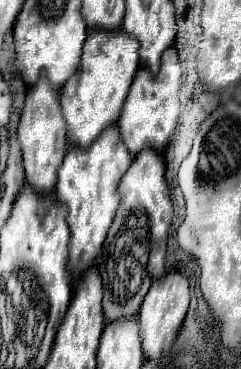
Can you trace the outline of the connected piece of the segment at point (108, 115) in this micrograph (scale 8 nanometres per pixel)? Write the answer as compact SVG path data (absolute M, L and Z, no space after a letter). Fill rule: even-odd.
M92 29L88 33L86 45L82 47L82 63L78 67L78 73L66 81L60 97L70 143L86 149L104 127L110 127L118 121L136 71L138 41L134 41L134 37L126 37L126 33L122 31L106 33L102 29Z

